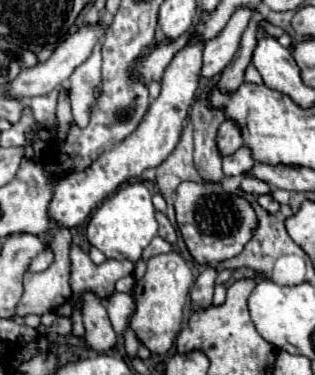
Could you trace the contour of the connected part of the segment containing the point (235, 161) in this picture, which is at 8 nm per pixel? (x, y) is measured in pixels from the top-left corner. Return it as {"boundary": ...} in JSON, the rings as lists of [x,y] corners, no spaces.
{"boundary":[[[240,147],[236,153],[222,159],[222,169],[224,169],[224,175],[244,175],[254,163],[256,161],[254,161],[250,149]]]}

